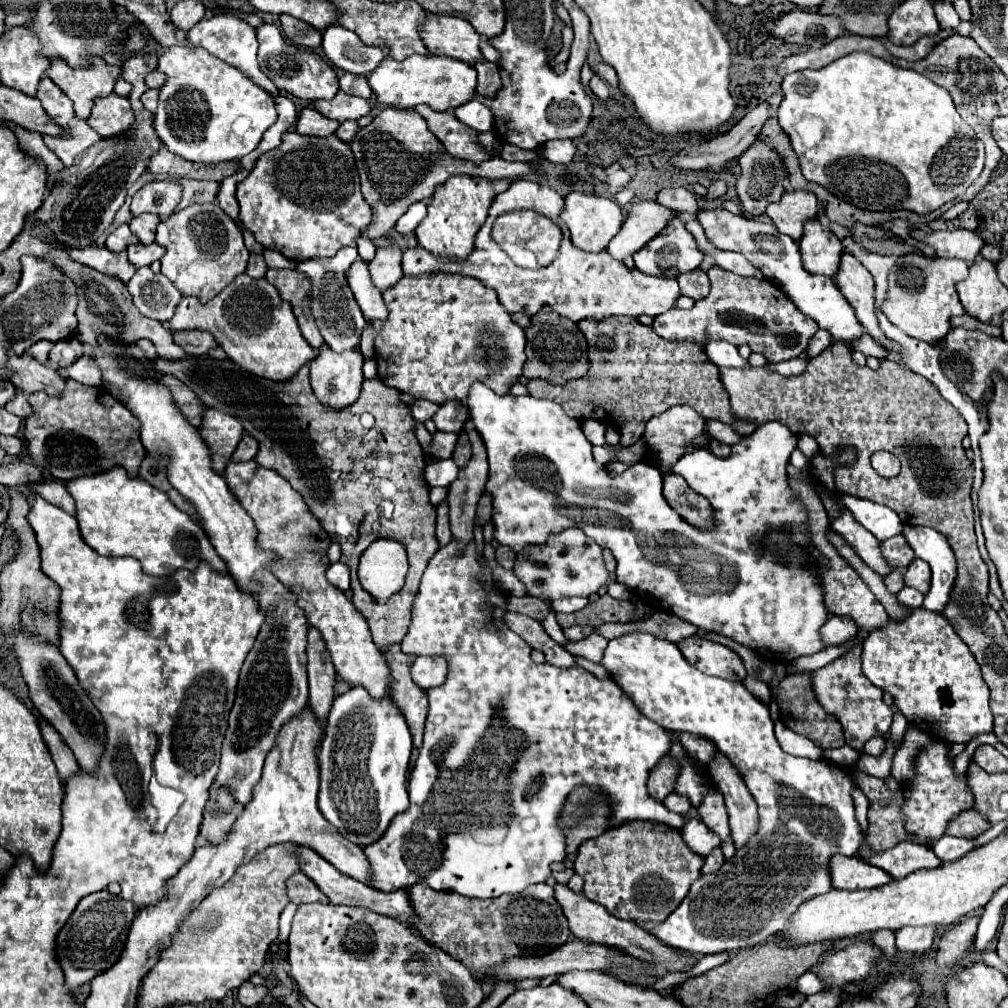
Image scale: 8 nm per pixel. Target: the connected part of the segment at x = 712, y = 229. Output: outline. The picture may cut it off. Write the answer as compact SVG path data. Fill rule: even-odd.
M714 208L714 210L704 210L704 212L700 210L698 222L704 226L706 236L710 238L710 242L716 248L740 252L758 270L762 270L766 278L778 280L778 286L782 286L782 290L786 290L786 296L796 304L796 308L802 314L806 314L808 318L816 320L818 326L828 330L836 340L844 340L848 344L864 332L864 328L860 326L860 322L854 316L852 306L840 294L836 284L822 276L806 274L806 270L802 268L802 262L800 262L800 250L798 250L796 242L790 236L780 234L774 224L762 224L759 220L732 214L724 208L720 208L720 210Z

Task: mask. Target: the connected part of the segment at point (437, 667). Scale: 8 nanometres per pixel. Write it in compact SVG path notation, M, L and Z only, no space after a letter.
M414 658L410 662L410 674L414 684L420 688L440 686L446 680L446 660L444 658Z

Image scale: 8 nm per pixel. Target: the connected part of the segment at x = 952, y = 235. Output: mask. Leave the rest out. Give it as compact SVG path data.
M910 230L910 236L918 242L924 242L934 248L936 258L958 258L964 262L972 262L978 254L984 242L966 232L966 230L944 230L944 232L922 232L922 230Z

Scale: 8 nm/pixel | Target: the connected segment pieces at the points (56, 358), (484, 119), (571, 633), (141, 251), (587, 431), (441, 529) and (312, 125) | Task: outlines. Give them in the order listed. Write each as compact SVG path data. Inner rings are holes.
M64 338L60 342L54 344L54 348L50 350L50 358L48 364L50 366L72 366L82 354L84 354L84 344L76 338Z
M472 98L470 102L458 106L454 110L456 118L462 120L464 124L468 124L470 128L478 130L478 132L492 132L494 128L494 114L488 106L484 106L478 98Z
M570 626L570 628L564 628L564 636L570 642L578 642L578 640L586 638L592 630L594 630L594 626Z
M154 242L154 244L148 244L148 246L144 246L144 244L134 244L134 246L130 246L126 252L128 252L128 260L130 260L136 268L140 268L140 266L150 266L152 262L160 260L162 254L164 254L162 246L158 246L156 242Z
M590 418L590 420L583 422L582 429L586 438L592 442L592 445L603 446L606 444L605 424Z
M446 502L436 506L438 510L438 524L436 524L436 538L438 542L444 546L444 542L448 542L452 538L450 534L450 526L448 526L448 518L446 518Z
M304 108L300 118L298 118L298 124L296 124L296 132L298 134L304 134L304 136L330 136L336 132L340 124L322 116L318 110L314 108Z

